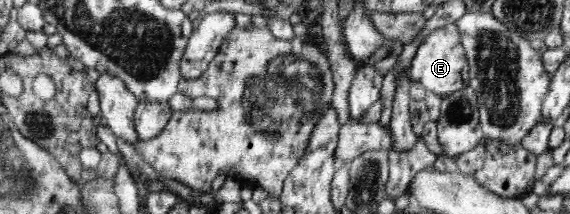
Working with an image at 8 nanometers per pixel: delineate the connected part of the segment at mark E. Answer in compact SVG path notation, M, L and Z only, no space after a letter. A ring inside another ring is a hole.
M458 24L433 30L419 45L409 68L409 78L421 83L426 91L444 96L470 86L468 60L462 44Z

